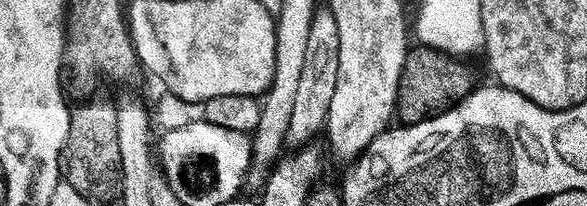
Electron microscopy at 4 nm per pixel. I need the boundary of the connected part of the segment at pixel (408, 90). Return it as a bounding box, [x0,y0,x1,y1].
[396,46,478,125]

